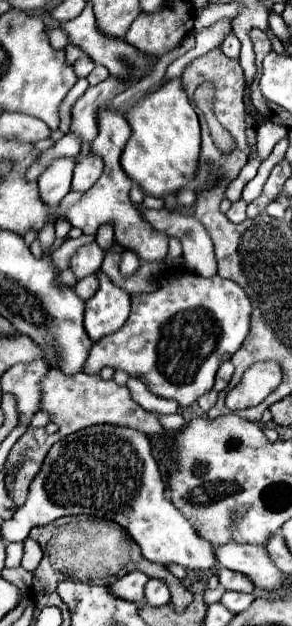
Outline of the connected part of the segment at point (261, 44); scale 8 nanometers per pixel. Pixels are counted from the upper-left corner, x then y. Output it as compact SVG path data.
M252 29L250 31L250 39L252 39L254 47L255 64L258 65L258 71L260 71L266 53L272 49L272 43L270 43L268 35L264 31L260 31L260 29Z

